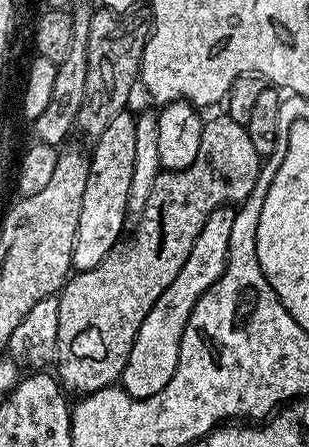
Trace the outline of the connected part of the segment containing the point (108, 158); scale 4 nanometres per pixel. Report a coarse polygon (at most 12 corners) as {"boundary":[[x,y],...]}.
{"boundary":[[136,117],[106,123],[72,252],[93,269],[117,248],[133,178]]}

